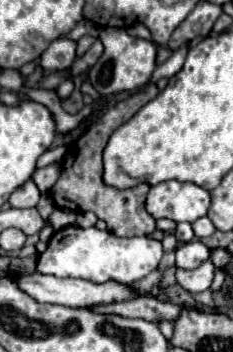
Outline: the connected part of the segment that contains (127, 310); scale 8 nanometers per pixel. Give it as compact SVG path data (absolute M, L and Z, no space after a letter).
M139 295L129 301L119 301L119 303L109 303L109 305L93 305L89 307L93 313L115 313L121 317L141 317L145 321L173 321L177 317L177 305L175 303L165 303L155 297Z

